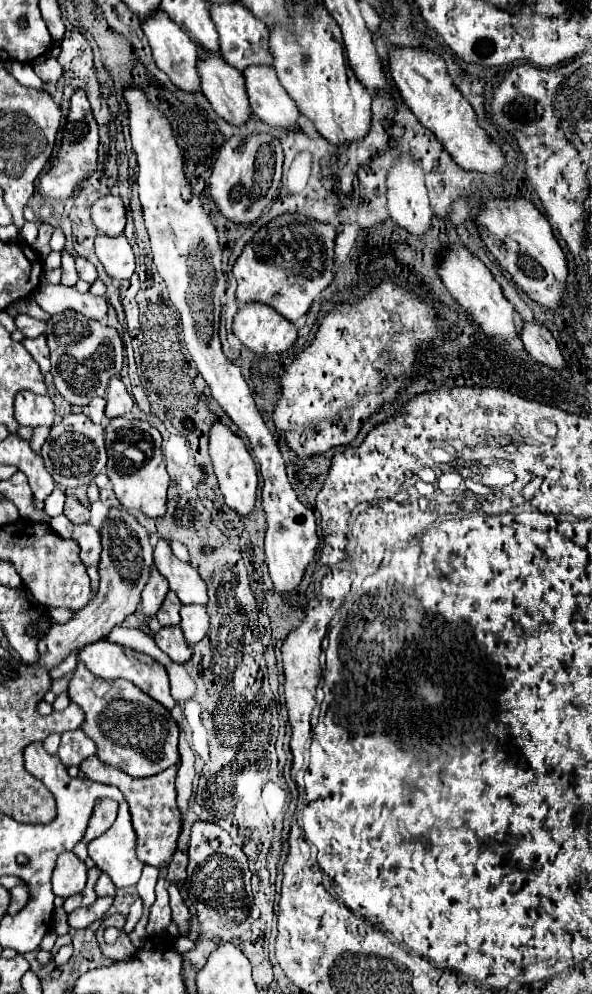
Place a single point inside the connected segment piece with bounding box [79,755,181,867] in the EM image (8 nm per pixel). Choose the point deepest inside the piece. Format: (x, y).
(156, 821)

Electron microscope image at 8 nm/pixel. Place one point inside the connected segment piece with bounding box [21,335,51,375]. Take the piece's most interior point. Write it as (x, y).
(37, 347)

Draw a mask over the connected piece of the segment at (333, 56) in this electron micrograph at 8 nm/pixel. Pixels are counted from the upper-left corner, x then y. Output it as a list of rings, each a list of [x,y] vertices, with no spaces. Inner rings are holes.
[[[287,3],[287,11],[291,13],[291,25],[287,25],[285,31],[281,27],[273,27],[269,37],[275,57],[273,67],[281,85],[297,103],[299,111],[307,115],[329,143],[349,145],[363,139],[371,129],[371,93],[357,81],[347,63],[339,25],[321,3],[313,9],[315,15],[311,19],[303,15],[303,7],[299,7],[299,3]]]

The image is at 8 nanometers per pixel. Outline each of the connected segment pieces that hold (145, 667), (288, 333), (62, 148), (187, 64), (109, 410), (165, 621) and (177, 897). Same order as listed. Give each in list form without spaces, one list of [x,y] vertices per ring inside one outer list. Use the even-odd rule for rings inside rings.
[[[99,641],[99,643],[93,643],[89,647],[83,647],[77,655],[79,661],[83,661],[83,665],[93,671],[95,675],[103,677],[103,679],[115,679],[115,677],[123,677],[123,679],[129,679],[133,681],[135,685],[139,685],[139,689],[147,695],[151,695],[155,701],[159,701],[163,707],[167,707],[169,711],[177,705],[175,699],[171,697],[171,685],[169,685],[169,675],[167,671],[155,661],[151,659],[149,655],[143,655],[143,653],[137,653],[129,647],[121,647],[121,645],[115,645],[115,643],[109,643],[109,641]]]
[[[249,303],[233,319],[233,333],[255,353],[283,353],[297,341],[297,327],[263,303]]]
[[[75,91],[71,97],[71,111],[69,117],[65,119],[65,125],[59,133],[59,143],[57,143],[57,159],[53,161],[53,169],[47,171],[39,179],[39,191],[49,197],[49,199],[65,199],[73,193],[73,189],[87,179],[97,161],[97,145],[99,145],[99,135],[97,135],[97,123],[91,113],[91,105],[87,101],[85,91]]]
[[[159,9],[159,13],[151,15],[151,19],[145,19],[143,23],[143,31],[149,39],[151,51],[153,51],[153,59],[157,63],[157,67],[169,75],[169,79],[173,81],[173,85],[185,93],[195,93],[201,95],[201,87],[199,87],[199,71],[197,71],[197,61],[199,61],[199,49],[197,45],[189,39],[189,35],[183,33],[183,29],[179,29],[179,25],[171,23],[171,19]]]
[[[111,377],[109,387],[107,387],[107,407],[105,407],[105,415],[111,417],[121,417],[125,413],[131,411],[133,407],[133,397],[129,395],[127,387],[123,385],[123,381],[119,377]]]
[[[169,591],[155,617],[159,619],[161,625],[179,625],[179,607],[181,607],[179,597],[173,591]]]
[[[175,881],[169,883],[169,895],[171,895],[171,909],[173,909],[173,923],[179,927],[181,937],[189,937],[189,923],[191,923],[191,911],[187,907],[187,901],[181,897],[179,885]]]

